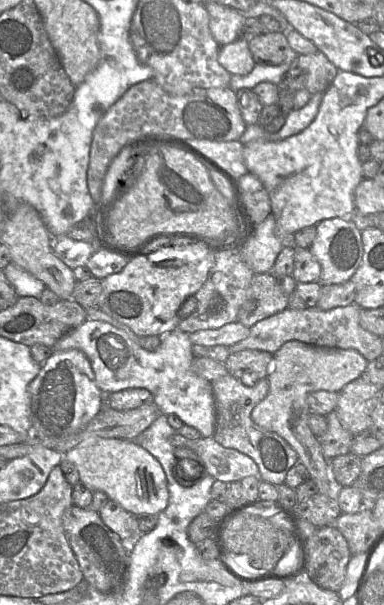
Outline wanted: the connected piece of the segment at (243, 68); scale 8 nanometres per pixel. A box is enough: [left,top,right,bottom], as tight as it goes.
[218,36,256,75]

